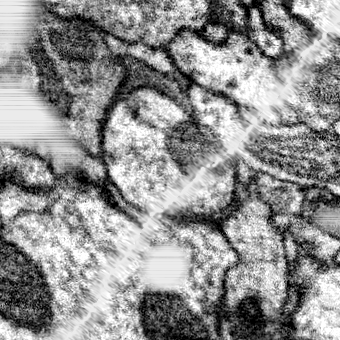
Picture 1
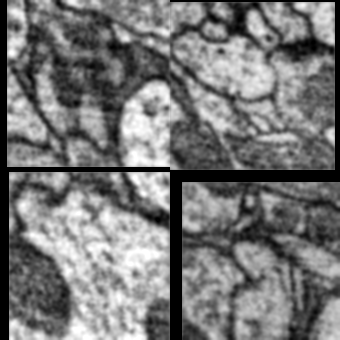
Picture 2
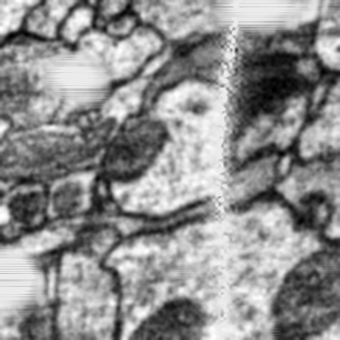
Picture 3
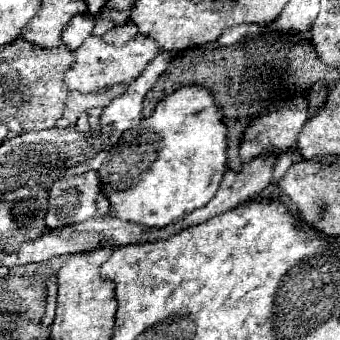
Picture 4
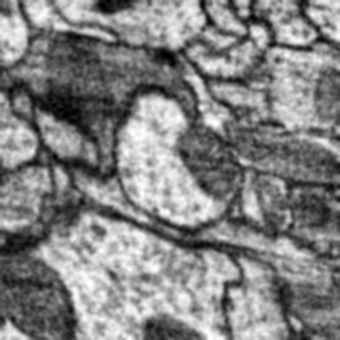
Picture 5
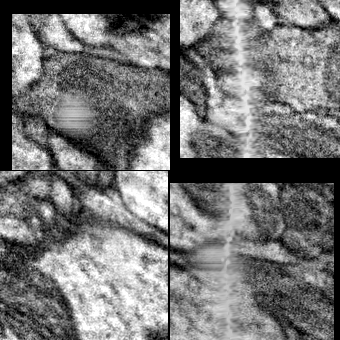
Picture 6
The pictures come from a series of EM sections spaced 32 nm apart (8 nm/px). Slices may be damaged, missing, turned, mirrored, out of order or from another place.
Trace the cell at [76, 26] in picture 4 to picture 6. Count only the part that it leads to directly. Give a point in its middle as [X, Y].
[264, 14]

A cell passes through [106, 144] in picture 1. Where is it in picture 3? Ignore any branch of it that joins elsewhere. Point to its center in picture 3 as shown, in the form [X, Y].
[172, 156]

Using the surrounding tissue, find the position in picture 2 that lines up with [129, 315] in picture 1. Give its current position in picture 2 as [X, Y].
[133, 323]

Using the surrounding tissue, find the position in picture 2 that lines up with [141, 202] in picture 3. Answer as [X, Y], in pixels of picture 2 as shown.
[210, 220]

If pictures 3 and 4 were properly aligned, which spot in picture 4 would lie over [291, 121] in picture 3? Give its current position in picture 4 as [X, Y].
[292, 115]

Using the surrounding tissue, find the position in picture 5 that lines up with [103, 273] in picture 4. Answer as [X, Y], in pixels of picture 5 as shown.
[236, 273]

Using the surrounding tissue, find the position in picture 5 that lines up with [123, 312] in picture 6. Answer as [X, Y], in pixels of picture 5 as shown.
[124, 303]

